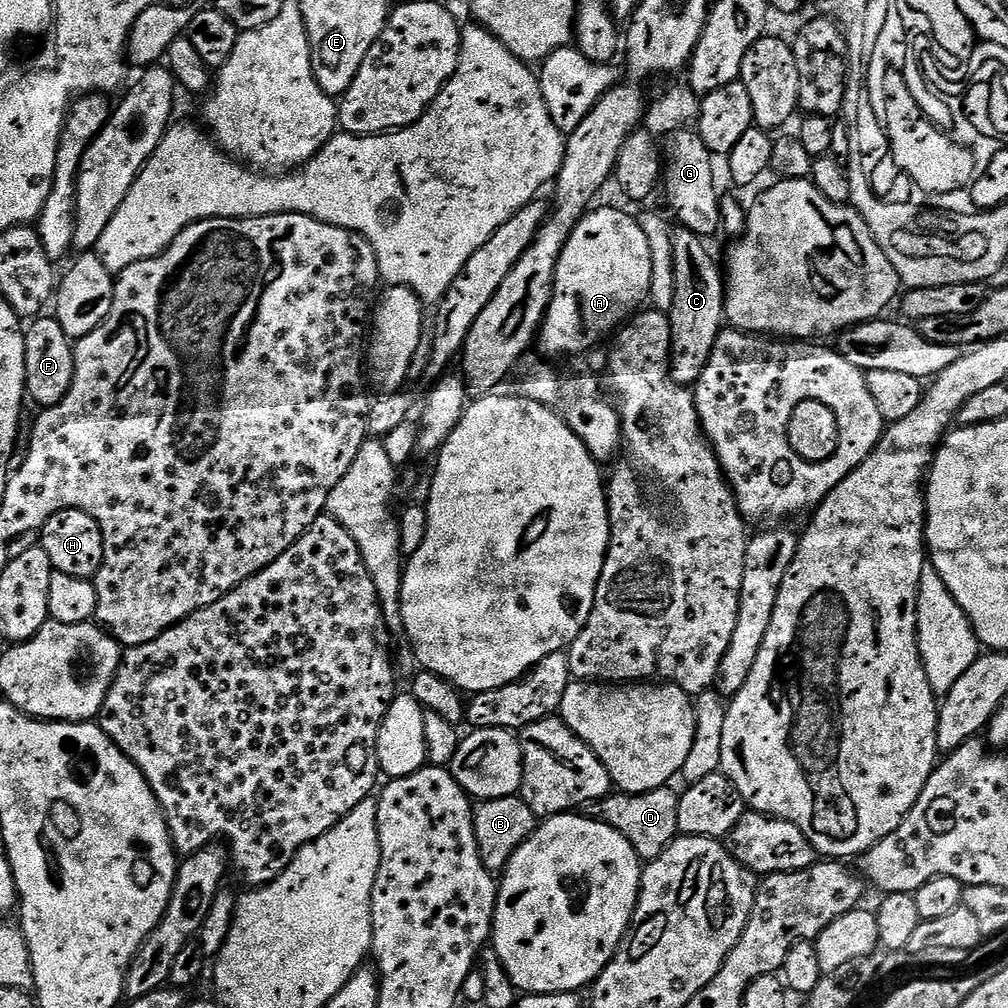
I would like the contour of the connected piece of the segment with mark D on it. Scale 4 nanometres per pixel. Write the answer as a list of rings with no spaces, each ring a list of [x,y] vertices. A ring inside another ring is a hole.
[[[672,786],[655,788],[649,792],[613,791],[612,795],[587,805],[587,815],[593,820],[600,820],[606,826],[618,830],[630,846],[640,855],[641,861],[656,860],[672,845],[678,836],[678,802],[677,789]]]

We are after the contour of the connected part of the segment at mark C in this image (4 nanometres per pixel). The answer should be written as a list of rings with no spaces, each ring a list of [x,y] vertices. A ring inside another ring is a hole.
[[[676,226],[672,228],[672,257],[674,258],[674,298],[672,310],[668,313],[672,331],[672,355],[670,375],[681,386],[695,385],[702,374],[714,342],[720,337],[726,324],[724,314],[724,294],[726,282],[722,268],[716,265],[714,257],[708,253],[705,241],[690,229]]]

